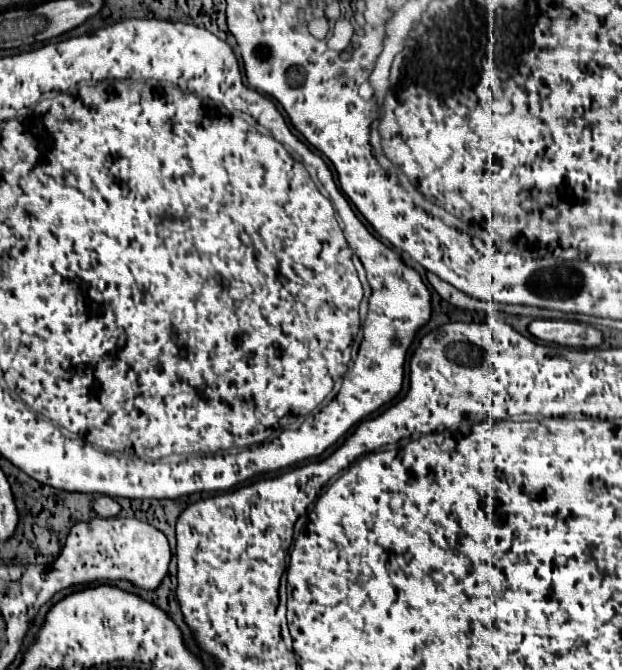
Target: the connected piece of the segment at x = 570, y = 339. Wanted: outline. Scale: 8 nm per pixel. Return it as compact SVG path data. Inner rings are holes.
M535 319L529 325L529 333L545 343L557 343L563 347L575 349L591 349L599 347L603 335L597 327L583 325L583 323L569 323L569 321L549 321L549 319Z

